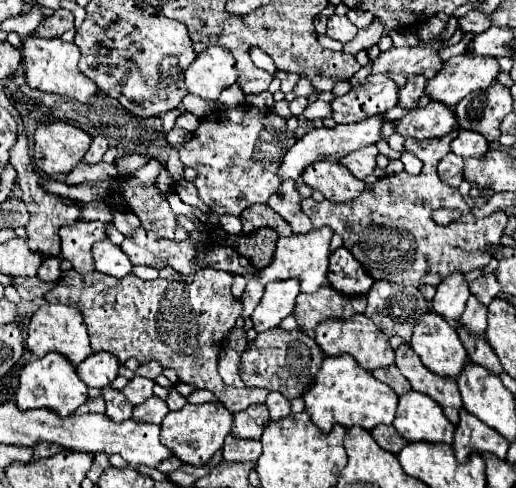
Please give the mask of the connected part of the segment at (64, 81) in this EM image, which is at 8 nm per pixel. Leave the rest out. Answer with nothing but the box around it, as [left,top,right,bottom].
[23,36,99,104]

